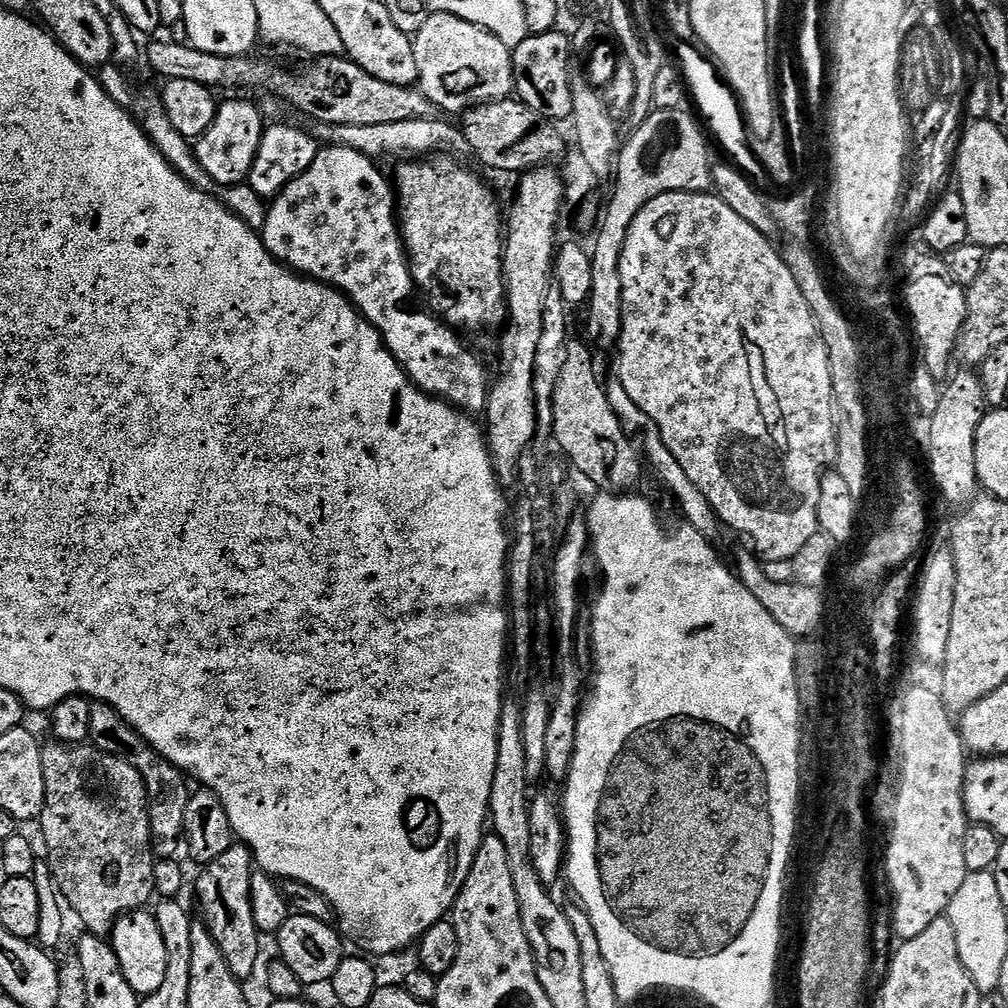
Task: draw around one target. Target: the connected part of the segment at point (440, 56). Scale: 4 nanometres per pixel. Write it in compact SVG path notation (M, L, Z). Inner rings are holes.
M431 13L414 38L417 56L418 87L440 111L463 114L477 104L507 100L516 87L512 64L513 49L507 48L494 34L454 18L454 14Z

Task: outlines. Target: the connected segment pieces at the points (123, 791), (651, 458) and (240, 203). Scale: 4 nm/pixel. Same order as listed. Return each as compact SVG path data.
M45 743L42 747L46 802L38 825L48 843L48 856L52 859L52 868L60 883L59 895L66 901L67 907L80 915L81 925L91 935L104 938L122 917L141 911L148 903L151 905L157 895L155 872L158 856L154 851L148 786L142 774L130 766L130 762L114 754L106 754L101 748L51 743Z
M612 378L612 381L607 381L606 391L610 398L610 406L614 406L614 414L618 414L622 426L628 431L628 435L633 438L641 436L644 439L644 448L642 444L643 455L651 467L652 464L656 467L657 474L668 483L669 490L676 495L680 502L680 508L684 511L685 518L688 519L685 521L700 531L707 540L719 541L720 530L722 530L720 517L710 506L706 494L702 494L702 490L698 490L698 486L694 486L694 482L690 482L690 478L686 478L686 470L682 470L682 466L678 466L678 458L674 458L674 454L670 454L670 450L664 445L664 440L660 437L656 423L642 411L638 402L634 402L634 398L630 398L630 394L626 394L626 386L622 386L620 379Z
M105 66L99 69L98 79L100 85L104 87L110 99L115 100L117 104L121 104L123 108L127 108L132 113L133 120L148 135L148 139L160 151L162 158L166 158L166 162L170 162L170 166L174 170L178 170L178 174L182 174L182 178L186 178L186 182L196 185L204 192L209 192L211 196L221 200L232 213L241 216L251 228L263 229L268 217L265 197L259 196L247 182L242 184L219 184L214 182L214 178L210 178L210 174L202 168L202 163L196 157L193 141L187 140L182 134L178 134L178 130L172 128L170 114L166 114L163 99L157 93L155 96L152 92L139 92L136 89L135 82L122 69L116 67Z

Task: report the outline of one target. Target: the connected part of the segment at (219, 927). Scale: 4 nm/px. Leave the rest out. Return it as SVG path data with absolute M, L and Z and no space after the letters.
M233 843L222 858L212 861L203 869L196 888L200 891L200 900L204 906L207 927L218 942L230 970L241 982L256 972L256 963L260 960L260 939L262 933L256 925L254 907L254 853L246 844Z

